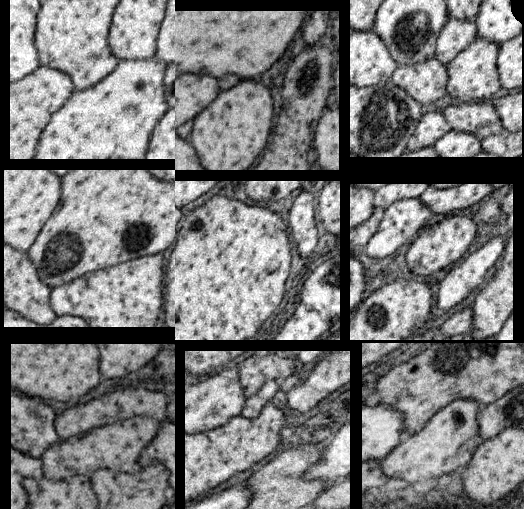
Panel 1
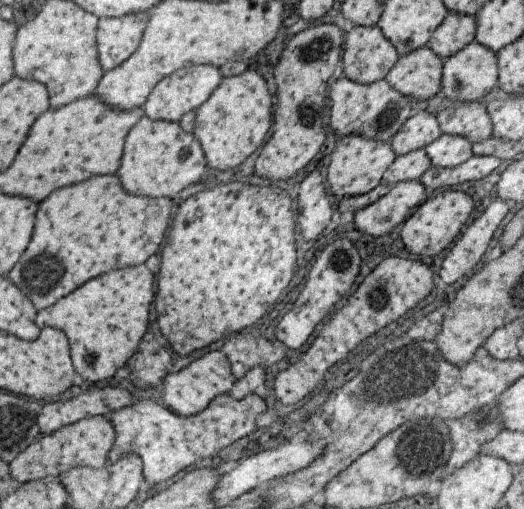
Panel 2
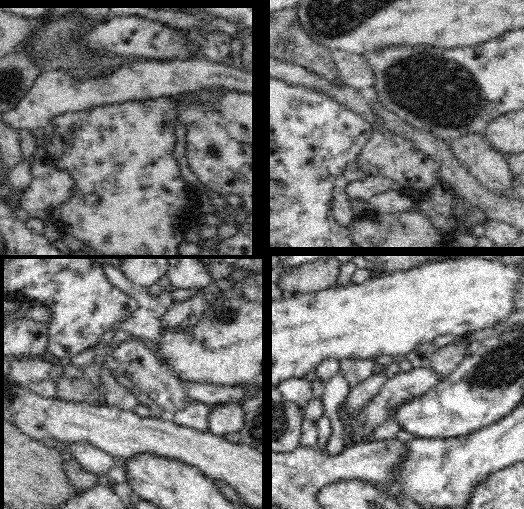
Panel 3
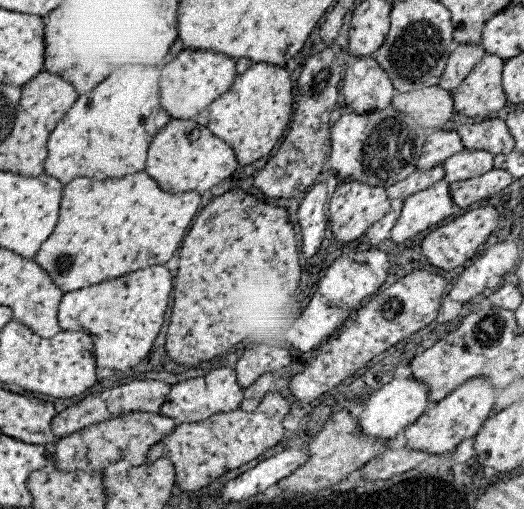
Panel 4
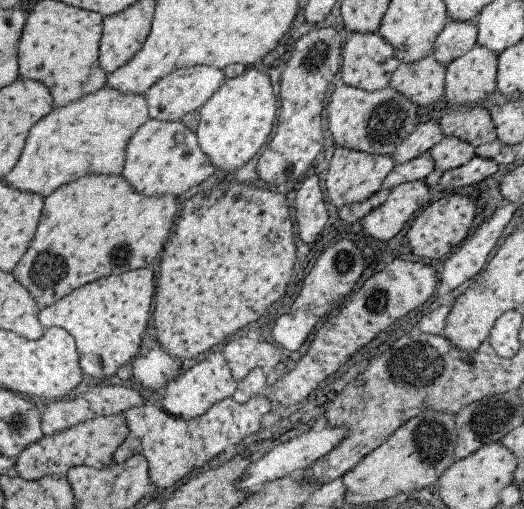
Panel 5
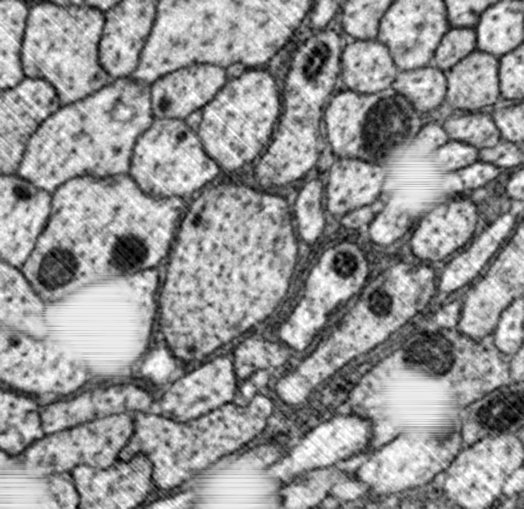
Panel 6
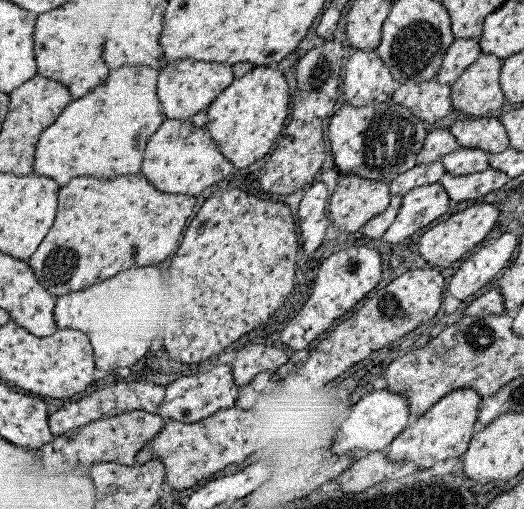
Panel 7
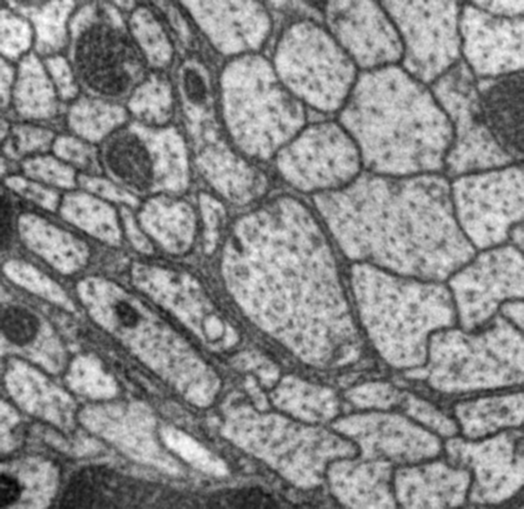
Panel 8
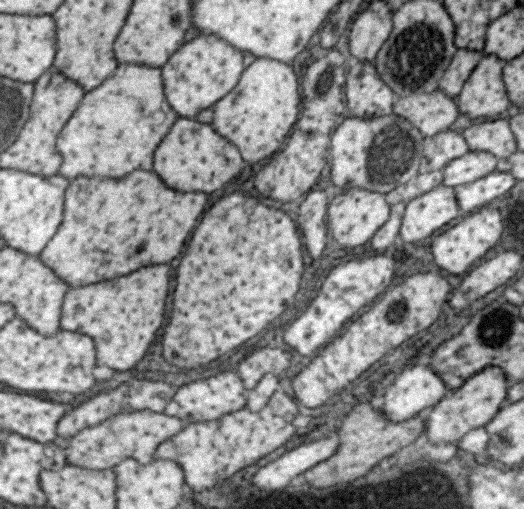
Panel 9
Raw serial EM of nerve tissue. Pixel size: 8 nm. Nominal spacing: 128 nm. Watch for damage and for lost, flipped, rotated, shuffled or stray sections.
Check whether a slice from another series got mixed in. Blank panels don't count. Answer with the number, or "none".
3

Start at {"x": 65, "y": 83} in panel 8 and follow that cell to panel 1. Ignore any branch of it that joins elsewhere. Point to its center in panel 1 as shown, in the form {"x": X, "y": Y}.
{"x": 457, "y": 34}

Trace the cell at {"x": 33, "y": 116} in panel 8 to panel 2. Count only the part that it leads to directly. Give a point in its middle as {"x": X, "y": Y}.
{"x": 470, "y": 75}

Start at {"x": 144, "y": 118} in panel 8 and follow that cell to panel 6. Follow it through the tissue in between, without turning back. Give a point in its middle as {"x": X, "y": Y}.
{"x": 367, "y": 67}

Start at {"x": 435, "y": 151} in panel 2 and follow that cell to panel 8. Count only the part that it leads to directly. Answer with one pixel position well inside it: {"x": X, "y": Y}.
{"x": 47, "y": 169}

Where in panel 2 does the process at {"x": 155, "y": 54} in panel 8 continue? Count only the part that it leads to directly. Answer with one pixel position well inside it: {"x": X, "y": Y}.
{"x": 363, "y": 0}

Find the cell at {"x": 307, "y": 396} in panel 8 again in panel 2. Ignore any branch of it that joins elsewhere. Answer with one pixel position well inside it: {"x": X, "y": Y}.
{"x": 190, "y": 391}

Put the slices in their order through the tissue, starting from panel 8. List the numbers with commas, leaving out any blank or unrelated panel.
8, 9, 4, 7, 1, 6, 5, 2

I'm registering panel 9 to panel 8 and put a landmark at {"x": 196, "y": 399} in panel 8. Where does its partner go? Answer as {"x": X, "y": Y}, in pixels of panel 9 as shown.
{"x": 327, "y": 399}

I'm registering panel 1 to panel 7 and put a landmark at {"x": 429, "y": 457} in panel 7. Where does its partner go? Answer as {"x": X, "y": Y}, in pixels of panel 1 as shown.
{"x": 441, "y": 460}

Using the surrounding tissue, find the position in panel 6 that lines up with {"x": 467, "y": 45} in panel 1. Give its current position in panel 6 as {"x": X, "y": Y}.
{"x": 469, "y": 59}

